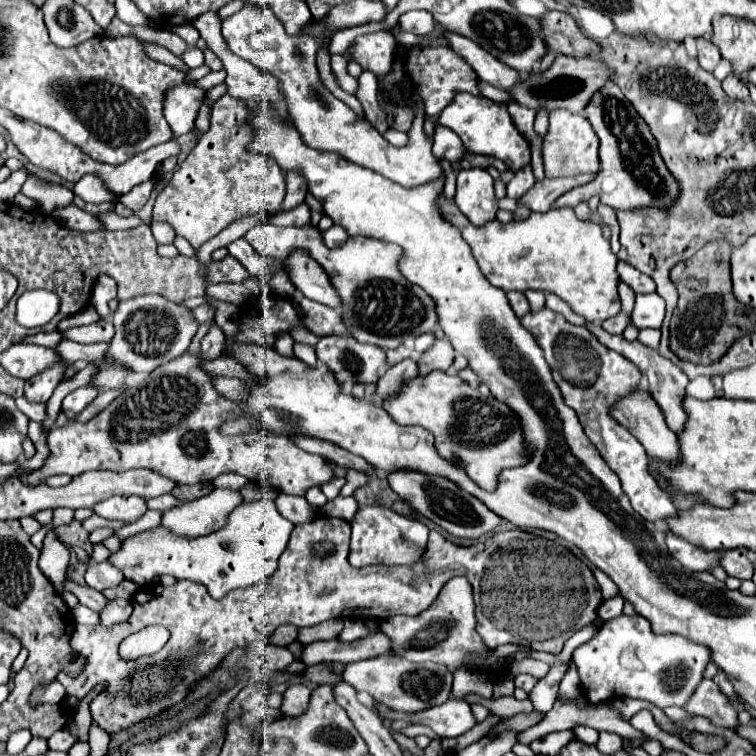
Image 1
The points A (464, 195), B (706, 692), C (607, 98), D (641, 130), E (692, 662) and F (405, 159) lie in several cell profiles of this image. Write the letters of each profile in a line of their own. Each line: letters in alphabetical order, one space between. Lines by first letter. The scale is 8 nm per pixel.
A
B
C D
E
F

